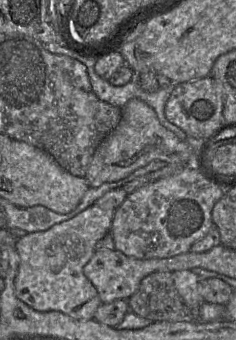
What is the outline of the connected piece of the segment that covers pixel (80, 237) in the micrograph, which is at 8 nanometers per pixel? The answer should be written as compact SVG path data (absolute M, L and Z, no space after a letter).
M93 204L46 231L27 233L17 239L16 297L38 312L59 311L76 320L93 319L101 300L96 288L84 275L83 268L93 256L97 242L109 233L114 211Z

